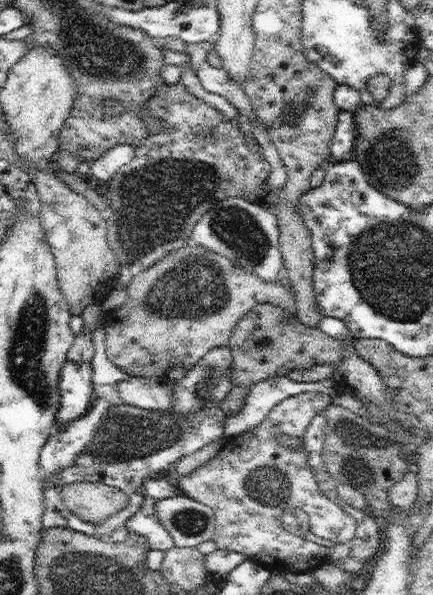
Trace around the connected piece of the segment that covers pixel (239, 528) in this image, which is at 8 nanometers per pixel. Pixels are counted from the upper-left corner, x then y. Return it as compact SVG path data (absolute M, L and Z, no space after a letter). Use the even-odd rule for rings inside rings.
M324 391L303 392L285 398L274 406L256 428L227 439L223 448L212 460L179 478L178 492L209 506L215 512L215 533L211 539L219 549L244 554L246 558L259 562L271 572L302 569L312 572L319 564L325 564L326 548L324 544L306 541L302 537L293 535L283 527L282 513L290 507L301 508L308 514L311 532L320 538L326 538L335 543L345 543L354 538L357 527L356 519L320 490L308 464L308 451L303 442L303 436L310 421L318 413L325 411L333 401L333 393ZM280 435L301 438L301 448L278 444L277 438Z

